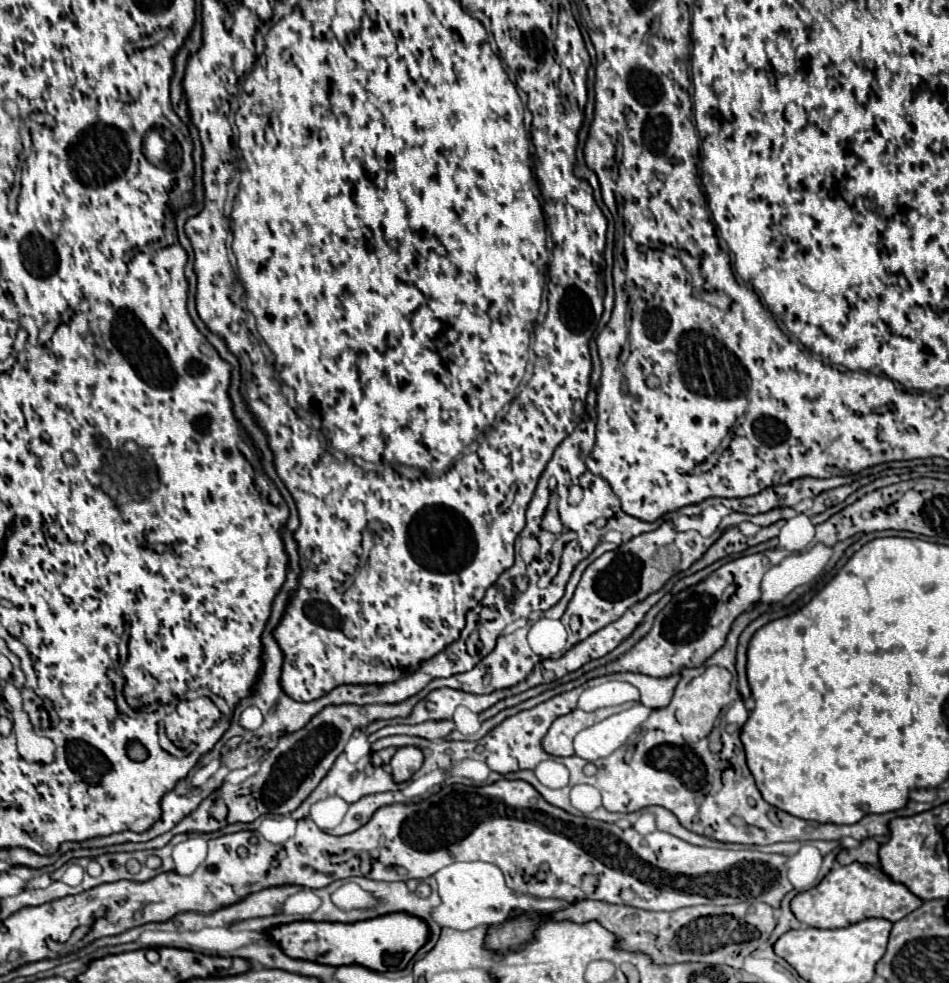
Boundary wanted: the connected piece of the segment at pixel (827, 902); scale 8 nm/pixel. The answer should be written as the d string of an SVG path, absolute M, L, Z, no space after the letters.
M853 863L831 869L817 887L799 893L791 901L791 911L803 925L837 929L837 927L849 927L869 917L883 917L895 923L921 905L923 901L917 895L913 895L903 883L895 883L889 875L883 873L881 867Z

